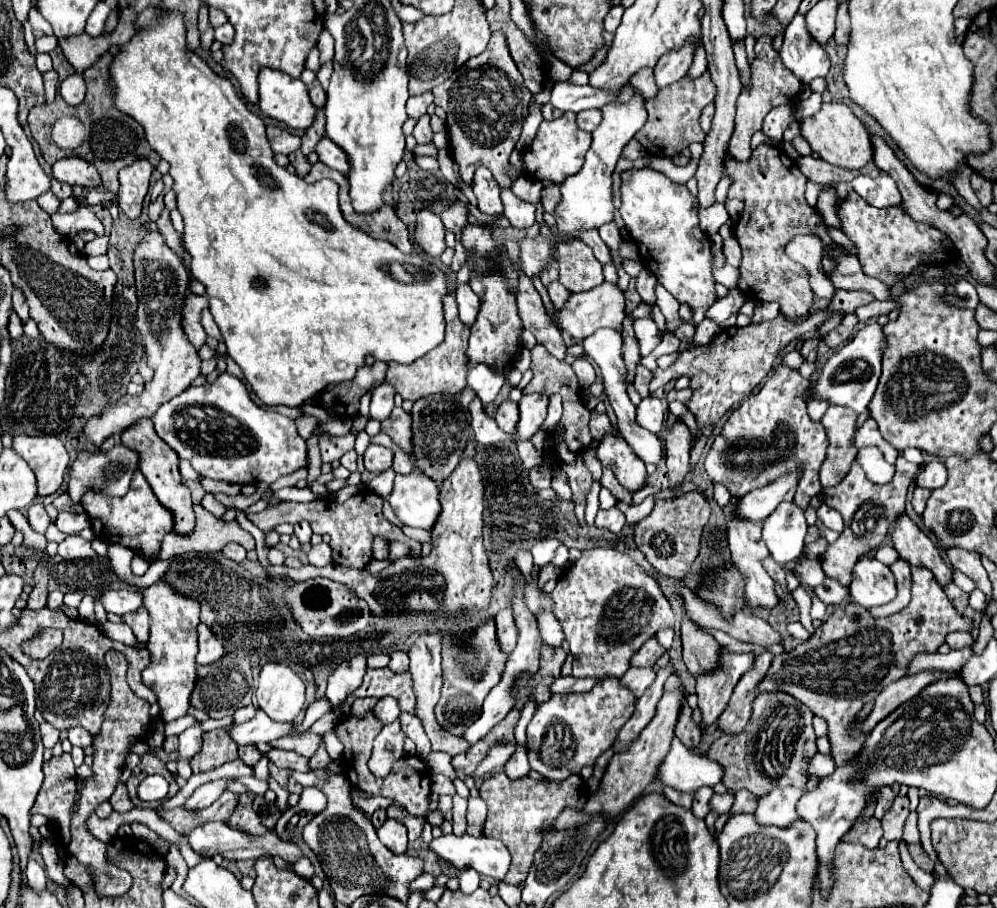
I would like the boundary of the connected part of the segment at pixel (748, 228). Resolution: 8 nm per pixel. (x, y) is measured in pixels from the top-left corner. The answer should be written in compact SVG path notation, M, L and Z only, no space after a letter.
M761 144L757 148L757 164L753 164L751 160L745 160L745 162L735 160L735 158L731 158L731 154L727 150L725 158L723 158L723 170L721 172L723 172L723 176L731 178L729 198L741 198L743 202L747 202L743 208L741 220L737 224L737 242L743 248L743 262L739 266L737 288L741 290L741 294L745 298L751 298L751 300L779 302L781 314L785 314L785 316L791 316L791 318L805 316L811 308L811 302L813 302L813 292L809 288L809 274L805 272L805 268L801 264L787 258L785 246L797 234L819 234L825 242L825 250L833 242L825 234L825 224L823 224L819 212L817 209L809 208L809 204L805 200L805 186L803 184L807 184L807 178L801 174L797 164L795 164L795 178L793 178L793 160L781 148L777 152L775 146L767 146L767 144Z

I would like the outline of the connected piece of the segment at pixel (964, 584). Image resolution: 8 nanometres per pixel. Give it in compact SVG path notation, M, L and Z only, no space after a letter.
M951 570L951 578L953 578L953 584L957 584L963 592L971 592L973 588L975 588L975 584L963 574L963 572L959 572L959 570Z

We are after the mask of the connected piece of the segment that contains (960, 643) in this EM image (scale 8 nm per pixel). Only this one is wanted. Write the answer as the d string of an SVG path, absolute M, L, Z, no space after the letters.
M951 632L947 636L947 644L951 650L961 650L961 648L969 648L975 644L973 636L969 632Z

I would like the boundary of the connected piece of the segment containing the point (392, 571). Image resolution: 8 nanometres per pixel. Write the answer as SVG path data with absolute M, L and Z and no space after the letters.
M463 458L453 470L453 474L441 484L441 518L437 526L433 526L433 550L427 558L421 560L423 568L435 572L415 572L403 574L397 566L387 566L379 574L367 574L367 570L341 568L337 564L329 564L325 568L313 565L301 566L299 569L285 565L270 566L265 569L268 576L285 576L294 581L309 578L325 577L335 582L347 584L359 598L363 598L375 614L389 610L445 610L449 614L459 610L481 610L489 604L493 576L489 570L489 562L483 550L483 510L485 510L485 488L481 468L473 458Z

